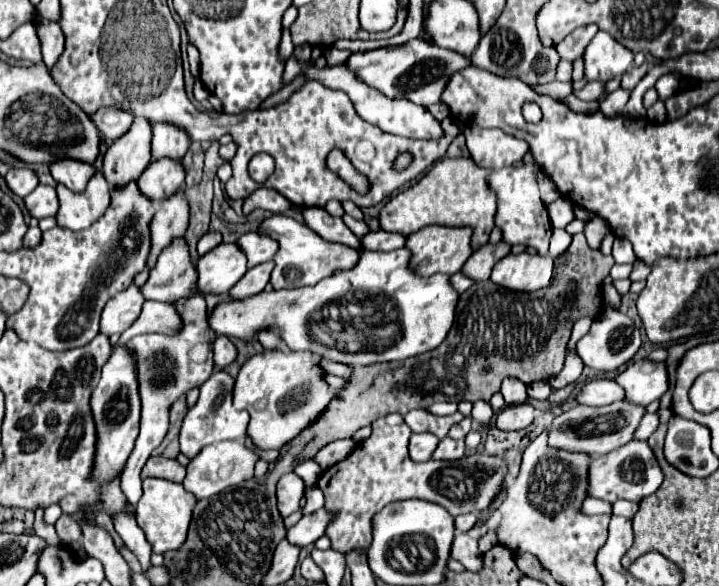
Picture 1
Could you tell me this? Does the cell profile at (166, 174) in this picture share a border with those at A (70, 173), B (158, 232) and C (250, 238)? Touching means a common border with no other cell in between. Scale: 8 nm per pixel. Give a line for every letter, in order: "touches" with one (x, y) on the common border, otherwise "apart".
A: apart
B: touches (170, 196)
C: apart

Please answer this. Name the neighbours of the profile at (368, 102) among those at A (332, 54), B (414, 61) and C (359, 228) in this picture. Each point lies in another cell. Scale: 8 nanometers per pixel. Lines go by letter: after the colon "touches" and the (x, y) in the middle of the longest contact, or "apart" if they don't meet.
A: touches (336, 63)
B: touches (380, 90)
C: apart

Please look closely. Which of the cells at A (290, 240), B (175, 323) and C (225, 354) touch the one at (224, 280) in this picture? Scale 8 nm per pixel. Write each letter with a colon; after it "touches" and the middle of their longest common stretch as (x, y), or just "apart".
A: apart
B: apart
C: apart

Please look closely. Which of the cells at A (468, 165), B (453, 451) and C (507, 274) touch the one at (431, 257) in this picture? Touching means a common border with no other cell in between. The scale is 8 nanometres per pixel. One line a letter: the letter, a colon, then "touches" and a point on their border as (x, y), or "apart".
A: touches (449, 226)
B: apart
C: apart

